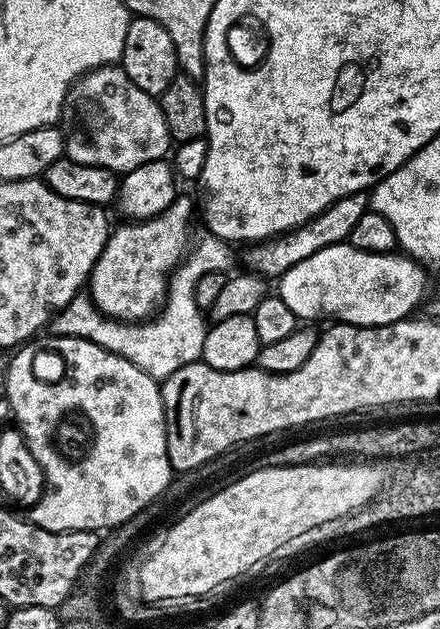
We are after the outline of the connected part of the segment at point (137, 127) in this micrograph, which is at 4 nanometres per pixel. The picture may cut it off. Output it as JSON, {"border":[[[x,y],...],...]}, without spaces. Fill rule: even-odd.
{"border":[[[118,64],[90,69],[77,78],[67,92],[65,105],[66,116],[71,116],[75,128],[75,133],[66,134],[65,153],[77,163],[105,167],[122,175],[150,161],[164,160],[172,148],[158,100],[141,91]]]}

